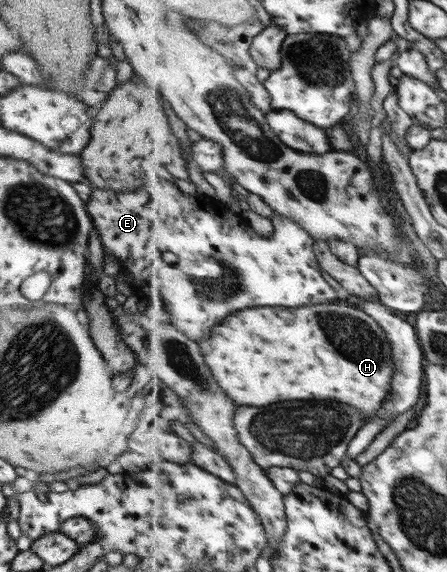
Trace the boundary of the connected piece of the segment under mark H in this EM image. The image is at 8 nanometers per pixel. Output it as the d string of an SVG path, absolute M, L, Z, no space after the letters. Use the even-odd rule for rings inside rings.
M341 301L294 308L248 308L228 316L212 328L210 338L198 342L206 364L220 388L238 406L266 406L282 400L336 398L360 408L366 418L374 419L392 389L392 344L375 318Z

